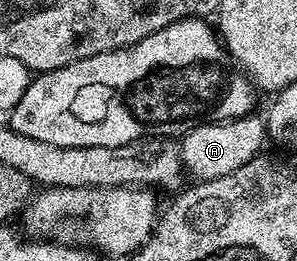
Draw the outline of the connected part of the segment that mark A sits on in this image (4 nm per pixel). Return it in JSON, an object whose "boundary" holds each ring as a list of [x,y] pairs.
{"boundary":[[[258,114],[241,116],[235,120],[221,120],[215,124],[198,124],[191,132],[181,137],[182,166],[194,175],[195,181],[224,178],[232,170],[240,170],[244,162],[263,151],[262,143],[267,143],[268,133],[263,117]]]}

